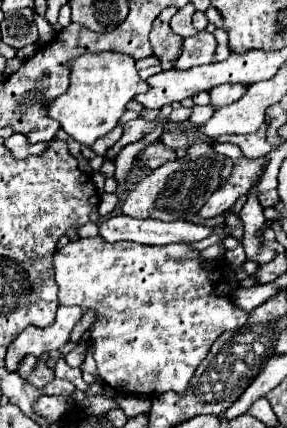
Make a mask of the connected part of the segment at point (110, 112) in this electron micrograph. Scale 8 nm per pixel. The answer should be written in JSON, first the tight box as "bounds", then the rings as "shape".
{"bounds":[49,52,147,146],"shape":[[[101,52],[83,54],[67,64],[69,68],[69,88],[53,104],[49,104],[49,116],[55,118],[61,128],[73,136],[79,144],[91,146],[97,138],[111,132],[125,112],[129,100],[139,92],[147,92],[147,84],[139,78],[135,60],[125,54]]]}

